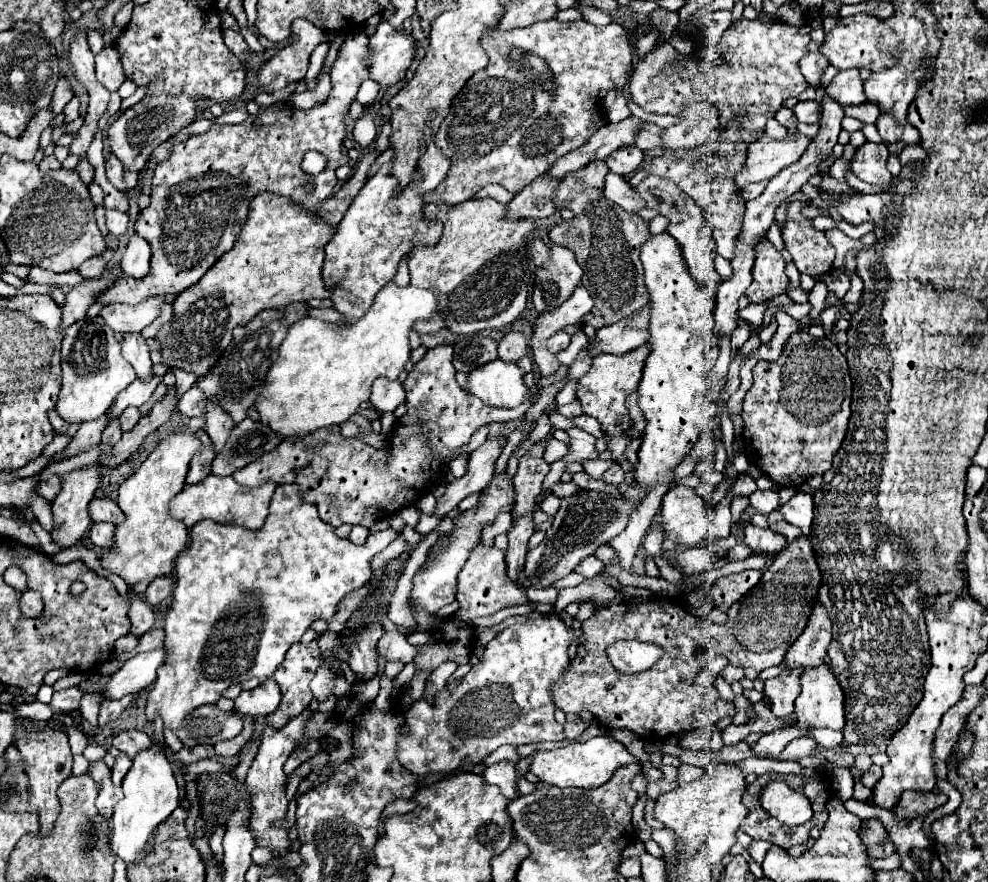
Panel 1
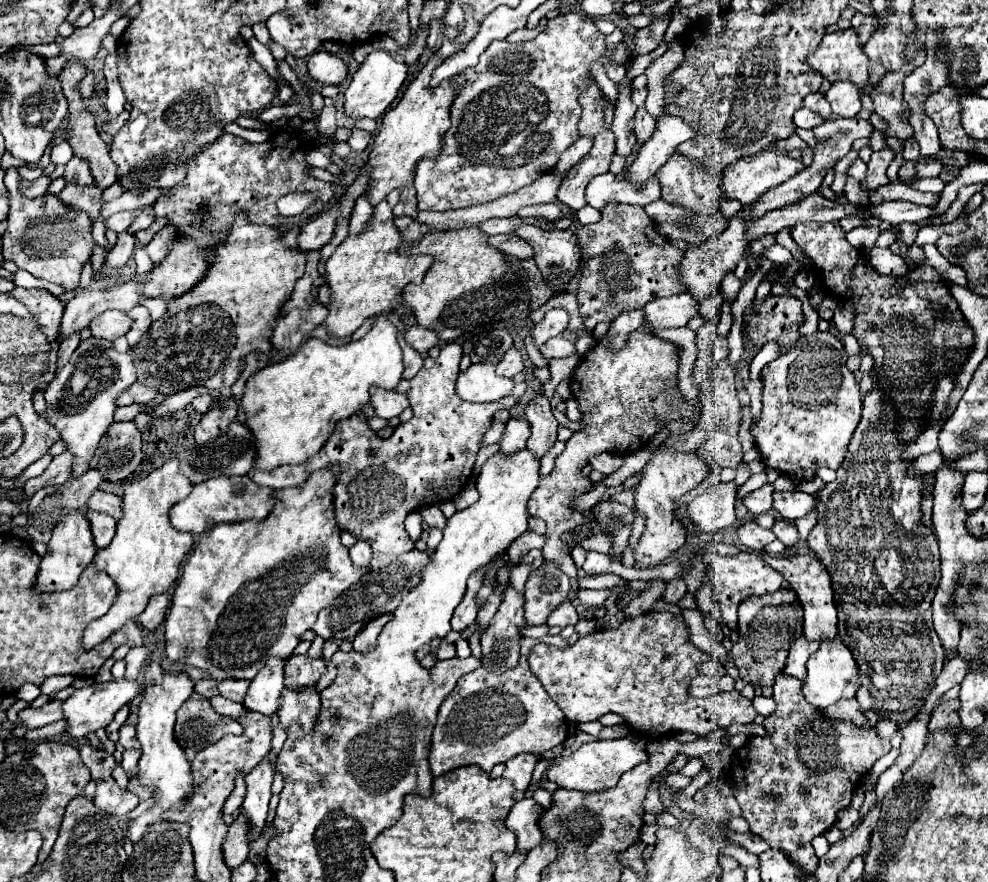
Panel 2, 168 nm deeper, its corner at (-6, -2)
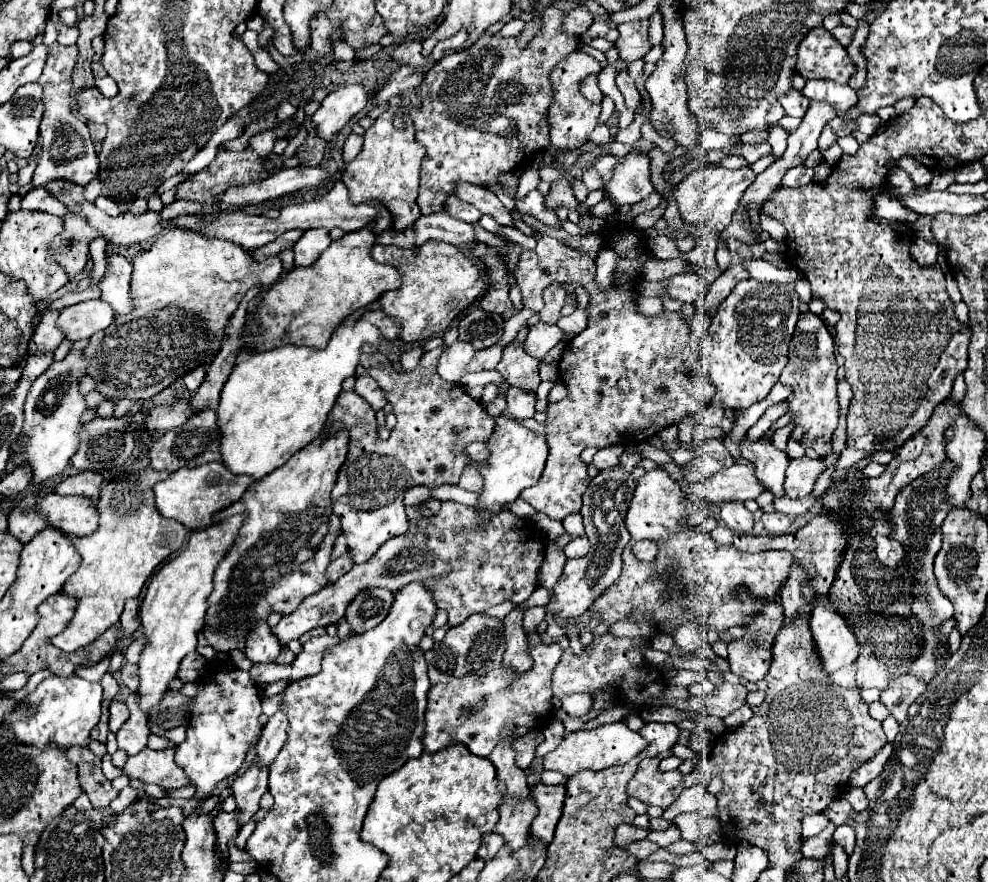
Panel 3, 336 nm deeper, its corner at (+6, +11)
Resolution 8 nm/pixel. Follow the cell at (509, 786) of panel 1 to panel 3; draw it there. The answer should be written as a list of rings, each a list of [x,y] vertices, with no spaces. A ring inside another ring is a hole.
[[[532,729],[532,731],[528,731],[526,735],[522,735],[520,739],[516,739],[516,741],[512,743],[512,749],[516,751],[516,765],[518,765],[520,769],[526,769],[526,767],[532,763],[534,755],[536,755],[536,747],[538,747],[542,741],[544,741],[542,731],[540,731],[540,729]]]

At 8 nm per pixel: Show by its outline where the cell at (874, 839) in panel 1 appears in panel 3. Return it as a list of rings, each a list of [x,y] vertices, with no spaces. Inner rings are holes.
[[[902,675],[892,679],[888,689],[882,691],[880,701],[888,707],[888,711],[896,717],[898,723],[906,719],[908,707],[926,691],[926,683],[914,675]]]

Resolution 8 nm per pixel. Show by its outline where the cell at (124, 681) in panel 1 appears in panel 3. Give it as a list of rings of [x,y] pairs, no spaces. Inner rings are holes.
[[[76,675],[72,677],[48,677],[44,679],[34,693],[24,697],[20,705],[4,719],[2,725],[12,727],[18,743],[28,743],[36,747],[56,745],[68,749],[74,745],[86,747],[92,727],[100,719],[102,705],[102,687],[98,683],[88,683]]]

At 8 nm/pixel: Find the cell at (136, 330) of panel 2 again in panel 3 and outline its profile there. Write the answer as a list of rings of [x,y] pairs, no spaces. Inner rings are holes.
[[[108,255],[108,263],[110,269],[100,285],[102,301],[110,303],[116,315],[128,315],[132,311],[132,293],[130,293],[132,265],[122,255]]]

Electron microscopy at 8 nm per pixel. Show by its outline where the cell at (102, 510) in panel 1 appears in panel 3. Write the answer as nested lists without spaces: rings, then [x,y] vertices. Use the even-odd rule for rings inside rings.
[[[84,471],[66,477],[60,487],[56,487],[58,495],[84,495],[84,497],[98,497],[102,485],[102,475],[94,471]]]

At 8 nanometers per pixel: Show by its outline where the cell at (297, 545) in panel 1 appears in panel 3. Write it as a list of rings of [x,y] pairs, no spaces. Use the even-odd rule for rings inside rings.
[[[338,431],[332,437],[320,435],[308,447],[292,455],[292,459],[284,463],[284,467],[278,467],[264,479],[254,481],[238,503],[214,515],[214,523],[220,523],[234,515],[246,515],[234,545],[228,549],[228,555],[224,555],[214,571],[214,591],[208,595],[208,611],[202,633],[206,643],[210,643],[216,651],[226,655],[234,651],[246,651],[246,637],[252,629],[256,629],[260,621],[268,619],[270,611],[288,615],[302,603],[304,597],[320,591],[328,583],[326,567],[330,563],[332,545],[340,535],[340,519],[332,511],[330,491],[336,483],[336,473],[346,459],[346,451],[346,431]]]

